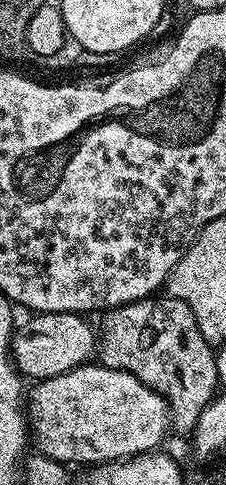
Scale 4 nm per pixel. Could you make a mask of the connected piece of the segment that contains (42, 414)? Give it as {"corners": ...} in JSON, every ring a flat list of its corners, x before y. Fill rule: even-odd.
{"corners":[[103,364,92,365,75,366,70,372,62,372,62,376,39,379,33,390,31,387,26,413,35,449,55,462,65,464,119,462,139,454,153,453,159,447,156,445,170,434,168,401,130,372]]}

